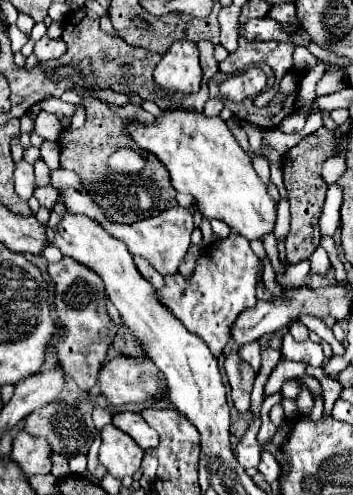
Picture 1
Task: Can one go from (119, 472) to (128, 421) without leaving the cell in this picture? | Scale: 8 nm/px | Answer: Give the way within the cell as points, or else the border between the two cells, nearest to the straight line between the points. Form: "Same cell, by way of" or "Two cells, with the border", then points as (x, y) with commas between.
Two cells, with the border (112, 423), (128, 434), (128, 436), (131, 436), (133, 441), (136, 441), (143, 450)

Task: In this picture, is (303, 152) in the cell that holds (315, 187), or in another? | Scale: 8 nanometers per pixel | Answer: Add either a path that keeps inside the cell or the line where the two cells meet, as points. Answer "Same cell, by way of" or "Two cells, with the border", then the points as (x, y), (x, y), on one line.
Same cell, by way of (301, 171)

